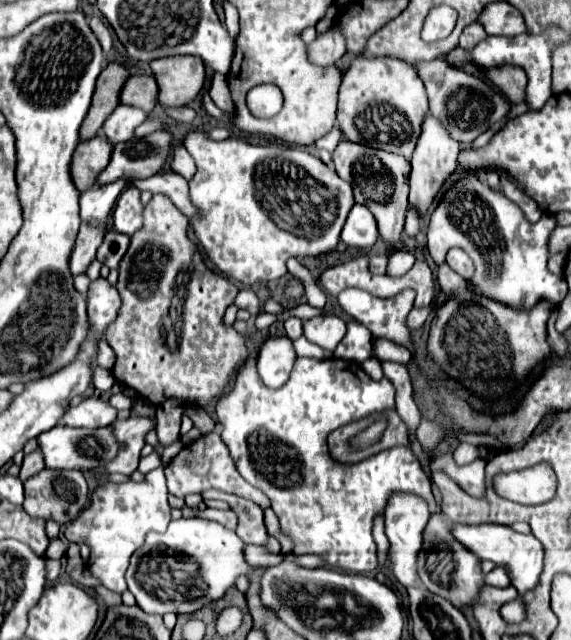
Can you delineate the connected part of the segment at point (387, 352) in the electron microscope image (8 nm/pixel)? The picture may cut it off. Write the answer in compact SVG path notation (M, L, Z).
M379 338L375 342L373 352L381 362L389 360L389 362L397 362L397 364L407 364L411 360L411 354L405 346L399 346L399 344L395 344L391 340L385 340L385 338Z

